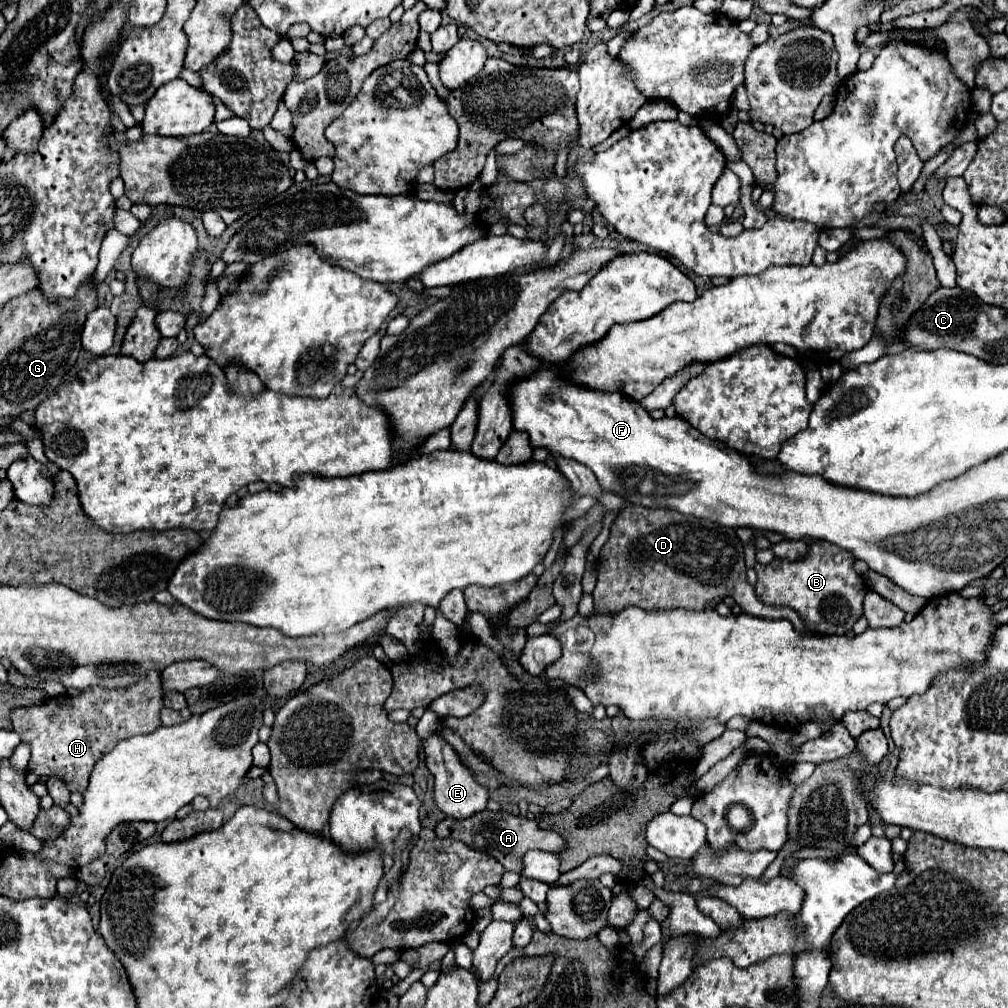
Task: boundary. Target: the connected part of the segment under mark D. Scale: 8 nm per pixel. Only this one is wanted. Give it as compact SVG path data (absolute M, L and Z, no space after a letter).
M627 505L611 525L611 535L601 549L597 561L597 587L593 589L595 611L617 613L627 605L635 605L647 611L661 609L691 609L703 611L705 605L719 597L733 597L735 603L749 615L761 619L789 619L797 631L809 633L803 619L789 607L765 605L757 599L753 585L747 581L747 567L743 561L743 543L735 529L717 525L707 519L687 517L671 509L647 509L641 505Z

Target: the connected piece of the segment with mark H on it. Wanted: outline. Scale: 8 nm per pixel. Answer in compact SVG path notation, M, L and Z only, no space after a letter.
M149 671L145 679L127 689L105 689L97 685L75 697L59 695L47 699L39 707L19 707L11 713L11 721L13 729L21 735L21 741L31 745L29 771L39 777L61 777L69 791L83 793L99 757L109 753L123 739L159 729L161 709L161 675Z

